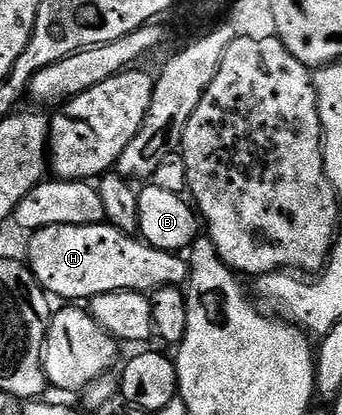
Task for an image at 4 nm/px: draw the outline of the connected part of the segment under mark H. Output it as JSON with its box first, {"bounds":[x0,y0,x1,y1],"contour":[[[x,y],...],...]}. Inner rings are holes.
{"bounds":[25,221,188,301],"contour":[[[105,221],[96,225],[48,225],[29,239],[25,262],[42,290],[55,300],[89,301],[113,291],[149,293],[161,287],[182,287],[188,279],[188,263],[181,254],[151,247]]]}

